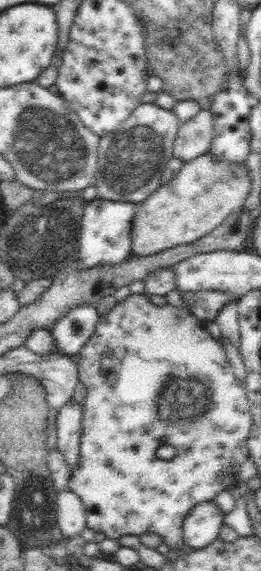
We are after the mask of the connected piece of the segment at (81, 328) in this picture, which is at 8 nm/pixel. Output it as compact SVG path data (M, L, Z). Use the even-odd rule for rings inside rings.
M83 304L60 317L50 329L56 349L60 353L76 357L85 342L93 335L99 318L94 305Z

